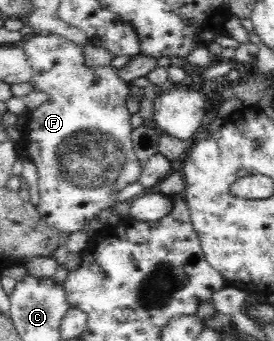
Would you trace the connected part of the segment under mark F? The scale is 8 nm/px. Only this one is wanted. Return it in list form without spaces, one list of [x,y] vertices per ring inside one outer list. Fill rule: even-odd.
[[[35,34],[24,42],[23,48],[33,67],[34,73],[30,78],[33,90],[46,92],[49,98],[26,115],[26,128],[22,134],[28,159],[35,164],[39,175],[40,199],[36,207],[51,228],[71,234],[84,230],[101,210],[116,204],[117,194],[125,186],[140,180],[142,165],[149,156],[158,153],[160,135],[145,123],[135,129],[131,126],[132,115],[127,109],[130,83],[121,80],[117,68],[108,63],[105,66],[85,66],[82,47],[56,34]]]

